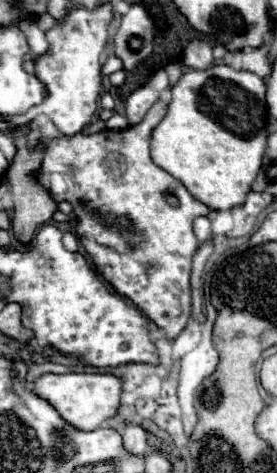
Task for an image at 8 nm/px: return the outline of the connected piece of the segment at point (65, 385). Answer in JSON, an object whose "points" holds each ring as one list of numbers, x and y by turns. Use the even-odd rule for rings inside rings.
{"points":[[81,372,81,374,45,374,33,384,33,390,37,390,37,394,41,394,41,398,45,398,49,404,53,404,53,408,79,430,95,430,105,420,113,418,119,412,121,392,123,392,121,386,123,386,121,378,117,378,109,372,105,372,105,374]]}

